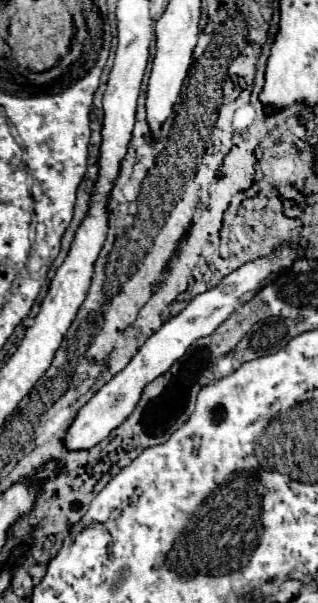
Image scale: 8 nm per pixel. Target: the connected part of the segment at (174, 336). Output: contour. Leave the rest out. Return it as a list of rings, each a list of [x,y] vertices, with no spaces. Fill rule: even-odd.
[[[282,246],[280,250],[274,252],[272,258],[268,258],[268,260],[260,258],[256,262],[248,262],[242,268],[234,270],[230,276],[226,276],[216,288],[212,288],[204,294],[198,294],[178,316],[170,318],[160,328],[160,332],[154,332],[144,342],[144,348],[138,350],[138,354],[130,360],[130,364],[122,372],[118,372],[110,382],[106,382],[92,396],[92,400],[80,408],[76,420],[72,422],[72,426],[68,428],[68,434],[64,438],[66,450],[90,450],[92,446],[102,442],[114,428],[118,428],[126,420],[126,416],[130,416],[130,412],[138,404],[140,394],[148,382],[152,382],[156,376],[164,374],[188,350],[188,346],[192,342],[196,342],[202,336],[212,334],[238,308],[238,304],[244,304],[246,300],[256,296],[256,292],[264,284],[268,284],[280,270],[288,268],[294,262],[294,258],[296,258],[296,250],[290,246]]]

